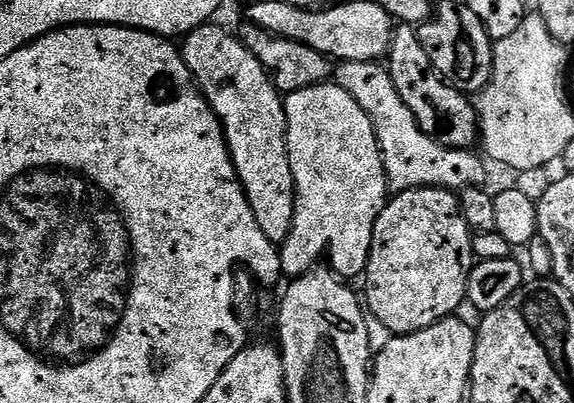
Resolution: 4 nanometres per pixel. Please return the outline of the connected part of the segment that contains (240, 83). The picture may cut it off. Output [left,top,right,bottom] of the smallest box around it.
[180,23,295,246]

